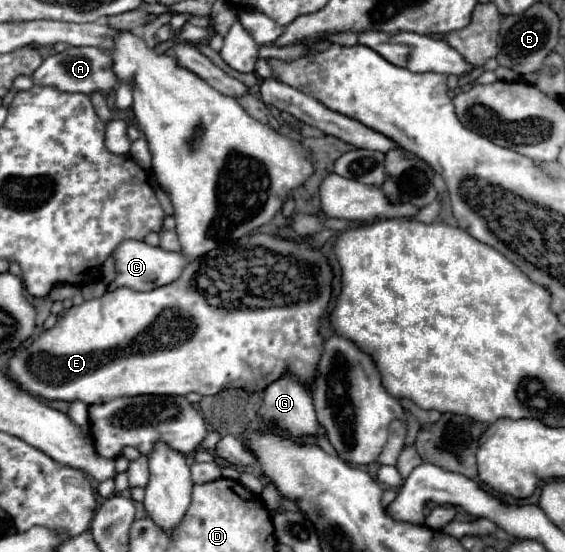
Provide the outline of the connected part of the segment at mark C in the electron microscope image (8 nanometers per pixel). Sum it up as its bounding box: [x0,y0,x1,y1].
[108,240,188,292]

